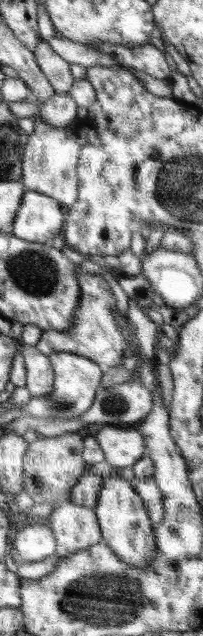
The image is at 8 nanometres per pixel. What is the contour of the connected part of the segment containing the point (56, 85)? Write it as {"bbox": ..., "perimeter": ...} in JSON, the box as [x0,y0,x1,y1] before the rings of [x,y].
{"bbox":[33,40,75,94],"perimeter":[[[43,40],[36,43],[36,50],[33,54],[39,69],[48,79],[50,86],[58,94],[68,93],[75,81],[71,75],[70,63],[54,53],[50,45]]]}

